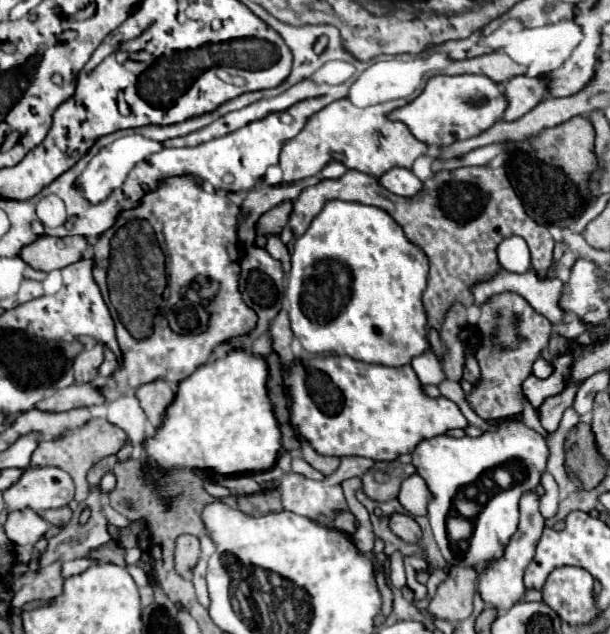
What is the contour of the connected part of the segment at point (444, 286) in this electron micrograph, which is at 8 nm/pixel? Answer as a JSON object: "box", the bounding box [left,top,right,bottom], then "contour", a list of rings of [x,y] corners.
{"box":[289,167,555,331],"contour":[[[461,167],[435,173],[429,181],[425,181],[423,189],[427,189],[427,199],[423,191],[415,197],[399,197],[385,191],[375,177],[359,171],[347,171],[339,179],[323,179],[313,187],[303,189],[293,203],[289,227],[293,229],[295,239],[301,237],[329,199],[357,201],[387,211],[403,229],[405,237],[429,253],[431,275],[423,293],[423,305],[427,311],[427,327],[437,331],[441,329],[451,305],[473,305],[473,285],[501,271],[497,261],[497,245],[505,237],[523,237],[531,251],[533,271],[539,279],[547,275],[553,261],[555,241],[547,227],[539,227],[525,211],[521,211],[519,197],[509,183],[505,167]]]}

